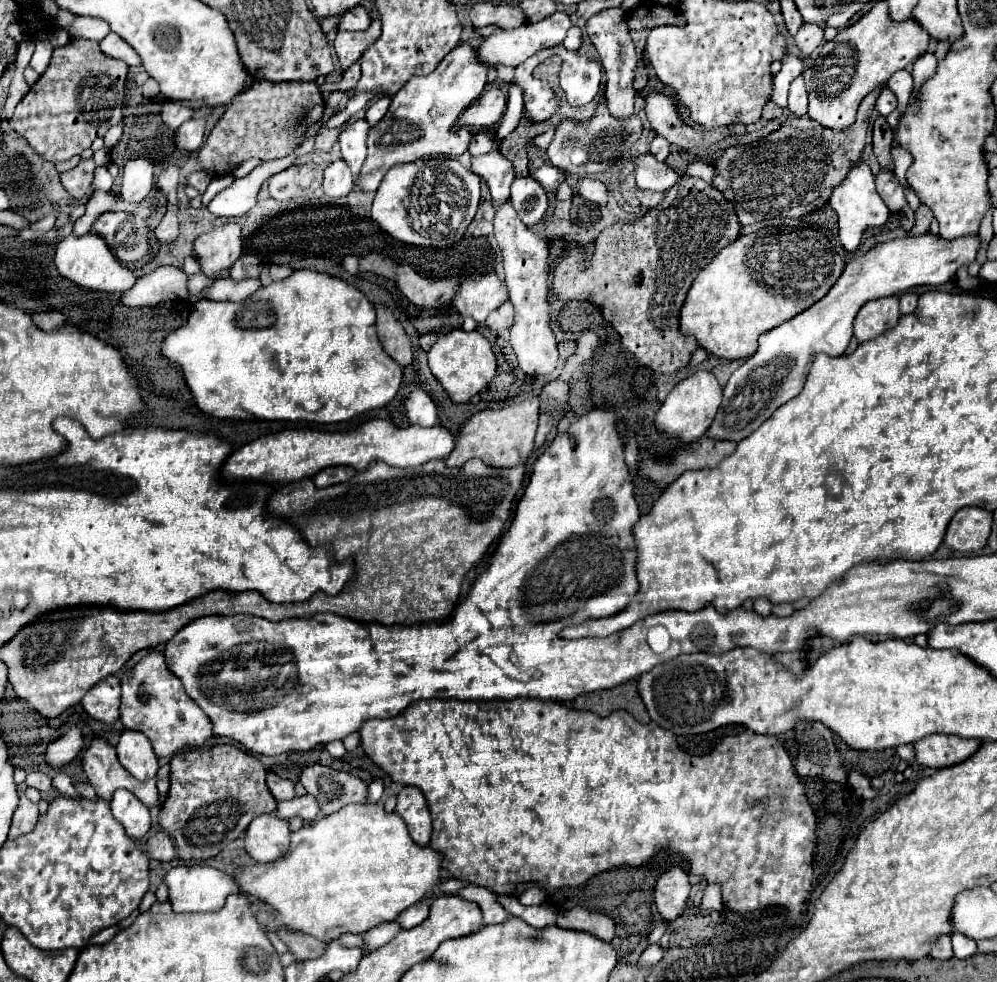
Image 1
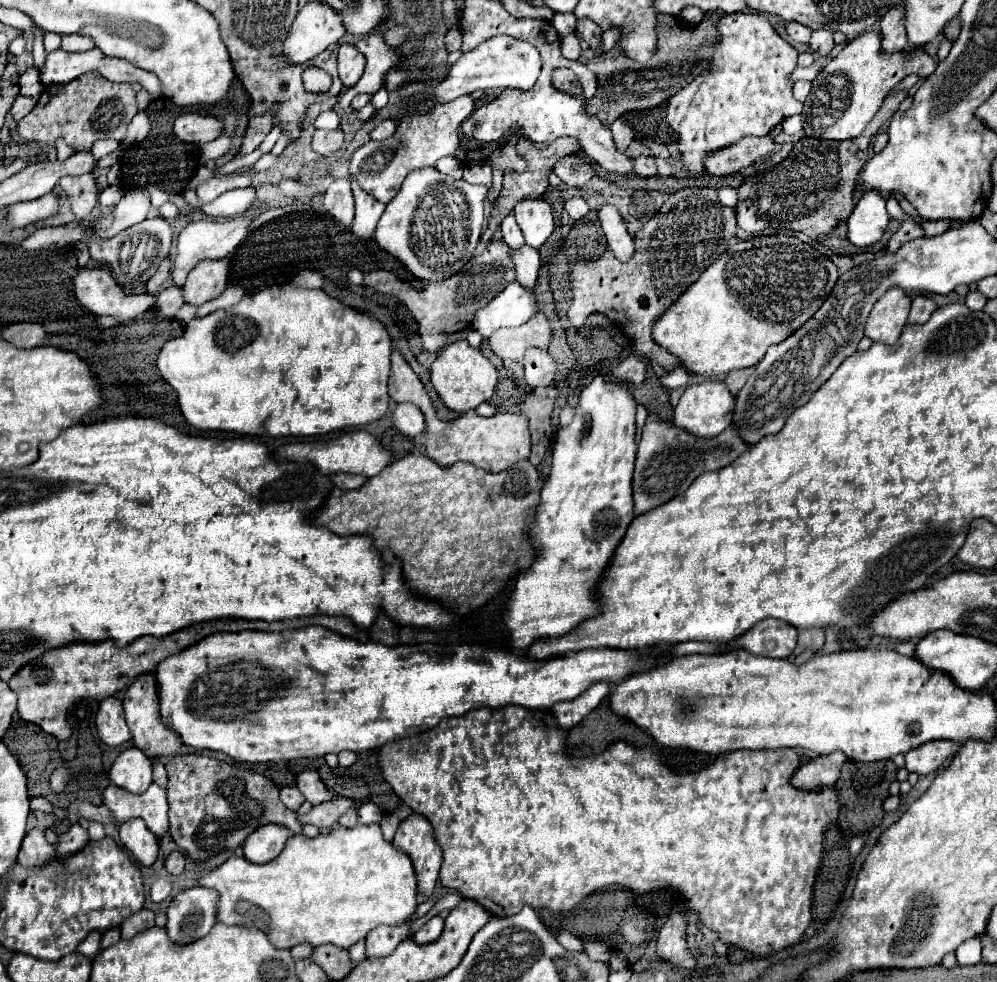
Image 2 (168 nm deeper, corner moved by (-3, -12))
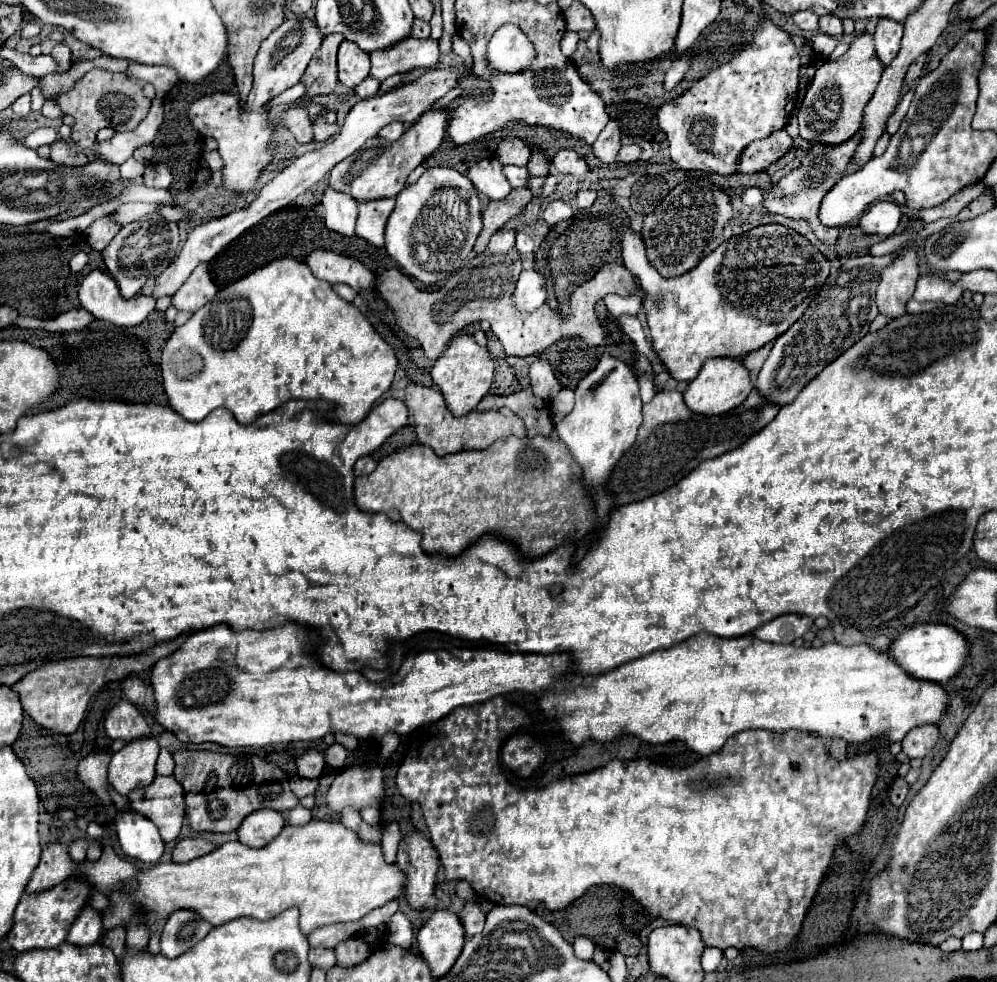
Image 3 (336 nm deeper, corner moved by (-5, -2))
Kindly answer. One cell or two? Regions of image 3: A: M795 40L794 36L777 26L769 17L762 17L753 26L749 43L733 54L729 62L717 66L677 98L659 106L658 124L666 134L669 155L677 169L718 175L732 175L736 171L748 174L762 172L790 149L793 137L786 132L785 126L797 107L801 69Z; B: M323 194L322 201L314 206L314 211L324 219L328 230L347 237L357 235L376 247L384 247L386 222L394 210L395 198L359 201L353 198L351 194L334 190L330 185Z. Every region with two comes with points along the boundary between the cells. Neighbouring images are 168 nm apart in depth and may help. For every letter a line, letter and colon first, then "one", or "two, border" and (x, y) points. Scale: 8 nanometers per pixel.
A: two, border (784, 128), (748, 143), (739, 153), (736, 170)
B: two, border (359, 201), (356, 223), (354, 225), (355, 234)

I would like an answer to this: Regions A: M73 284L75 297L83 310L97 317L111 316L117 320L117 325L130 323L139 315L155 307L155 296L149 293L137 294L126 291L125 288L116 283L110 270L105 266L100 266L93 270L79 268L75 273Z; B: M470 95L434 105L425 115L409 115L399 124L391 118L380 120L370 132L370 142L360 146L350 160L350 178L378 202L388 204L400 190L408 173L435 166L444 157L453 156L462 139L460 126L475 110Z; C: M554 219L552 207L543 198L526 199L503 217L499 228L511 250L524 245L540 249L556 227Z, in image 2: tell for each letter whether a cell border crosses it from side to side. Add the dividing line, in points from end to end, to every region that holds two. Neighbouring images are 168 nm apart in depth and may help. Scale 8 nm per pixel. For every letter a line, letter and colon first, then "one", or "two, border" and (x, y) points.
A: one
B: two, border (398, 124), (390, 137), (371, 140)
C: two, border (513, 211), (515, 222), (523, 235), (525, 244)

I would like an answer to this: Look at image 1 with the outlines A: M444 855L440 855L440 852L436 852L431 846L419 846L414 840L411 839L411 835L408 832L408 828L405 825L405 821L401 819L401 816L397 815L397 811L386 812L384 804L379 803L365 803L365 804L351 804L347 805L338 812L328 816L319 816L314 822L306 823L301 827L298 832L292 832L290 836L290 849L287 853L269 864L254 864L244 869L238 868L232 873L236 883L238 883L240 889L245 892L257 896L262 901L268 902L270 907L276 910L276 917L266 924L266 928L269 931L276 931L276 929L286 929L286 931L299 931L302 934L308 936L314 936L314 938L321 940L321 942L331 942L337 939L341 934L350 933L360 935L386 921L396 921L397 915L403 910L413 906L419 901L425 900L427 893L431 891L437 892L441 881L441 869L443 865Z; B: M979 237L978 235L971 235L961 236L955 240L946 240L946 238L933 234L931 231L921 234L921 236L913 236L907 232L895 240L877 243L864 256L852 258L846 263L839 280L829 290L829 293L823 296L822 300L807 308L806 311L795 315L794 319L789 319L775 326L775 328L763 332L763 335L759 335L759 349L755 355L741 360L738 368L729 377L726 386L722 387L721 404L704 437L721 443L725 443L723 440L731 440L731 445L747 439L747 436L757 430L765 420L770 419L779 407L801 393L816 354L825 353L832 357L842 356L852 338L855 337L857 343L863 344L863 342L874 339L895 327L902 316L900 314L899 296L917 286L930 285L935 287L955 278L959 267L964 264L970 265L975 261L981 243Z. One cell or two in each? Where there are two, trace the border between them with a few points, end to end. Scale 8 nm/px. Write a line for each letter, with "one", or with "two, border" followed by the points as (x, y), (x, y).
A: one
B: two, border (898, 296), (895, 294), (870, 299), (854, 317), (852, 324), (854, 336)

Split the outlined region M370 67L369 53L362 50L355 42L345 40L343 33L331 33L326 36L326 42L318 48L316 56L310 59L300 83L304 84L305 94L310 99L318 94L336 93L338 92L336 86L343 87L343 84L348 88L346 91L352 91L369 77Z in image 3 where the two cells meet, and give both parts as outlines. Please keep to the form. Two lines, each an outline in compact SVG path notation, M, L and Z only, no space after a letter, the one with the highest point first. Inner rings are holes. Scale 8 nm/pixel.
M331 33L326 36L326 42L318 48L316 56L310 59L310 63L302 78L305 94L308 98L314 98L318 94L330 95L336 93L339 88L337 70L337 52L341 42L345 40L343 33Z
M344 40L338 47L337 70L340 86L346 86L346 91L361 84L369 77L371 59L369 53L362 50L355 42Z

